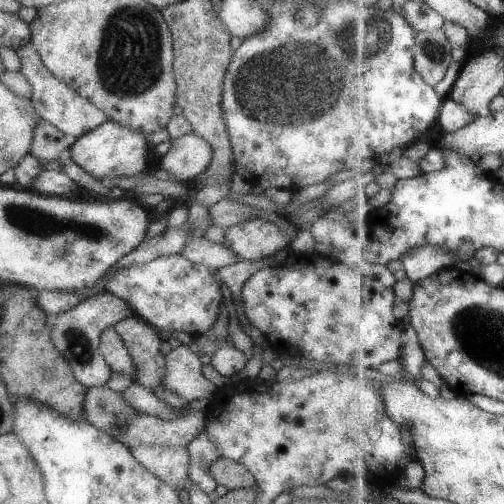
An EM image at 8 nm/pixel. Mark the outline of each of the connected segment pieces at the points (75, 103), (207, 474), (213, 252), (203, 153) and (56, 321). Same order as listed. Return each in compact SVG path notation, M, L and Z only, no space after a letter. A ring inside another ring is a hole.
M31 41L24 42L23 45L20 45L14 50L21 60L21 73L32 85L33 95L31 97L31 103L39 114L40 119L53 124L71 141L77 139L80 135L98 128L101 124L109 120L108 116L100 108L95 107L89 100L75 93L67 84L61 83L45 67L36 47Z
M205 428L185 447L188 449L191 458L189 464L191 482L216 500L218 496L215 495L215 490L218 484L213 479L209 468L213 462L221 457L218 447L213 443Z
M204 237L186 242L181 254L193 263L206 265L213 271L228 264L232 266L241 259L228 245L212 243Z
M188 133L179 139L172 140L171 149L161 161L161 168L173 175L173 180L178 182L192 182L197 180L206 170L208 163L212 160L213 150L208 142L200 138L196 133Z
M102 291L80 301L72 310L50 317L53 343L66 356L74 376L85 387L104 387L113 373L99 347L101 330L132 315L135 315L135 312L125 300L111 292Z

